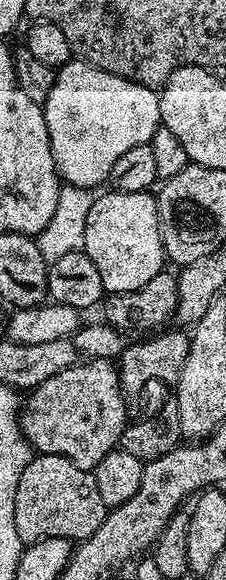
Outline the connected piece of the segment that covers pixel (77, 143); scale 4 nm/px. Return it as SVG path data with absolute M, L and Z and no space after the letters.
M72 58L54 74L54 85L44 105L46 125L52 142L52 154L58 167L58 175L67 185L75 188L97 189L97 184L105 185L110 179L116 158L132 150L132 146L149 144L162 122L159 93L152 88L140 86L134 80L125 80L111 72L105 72L81 58Z

